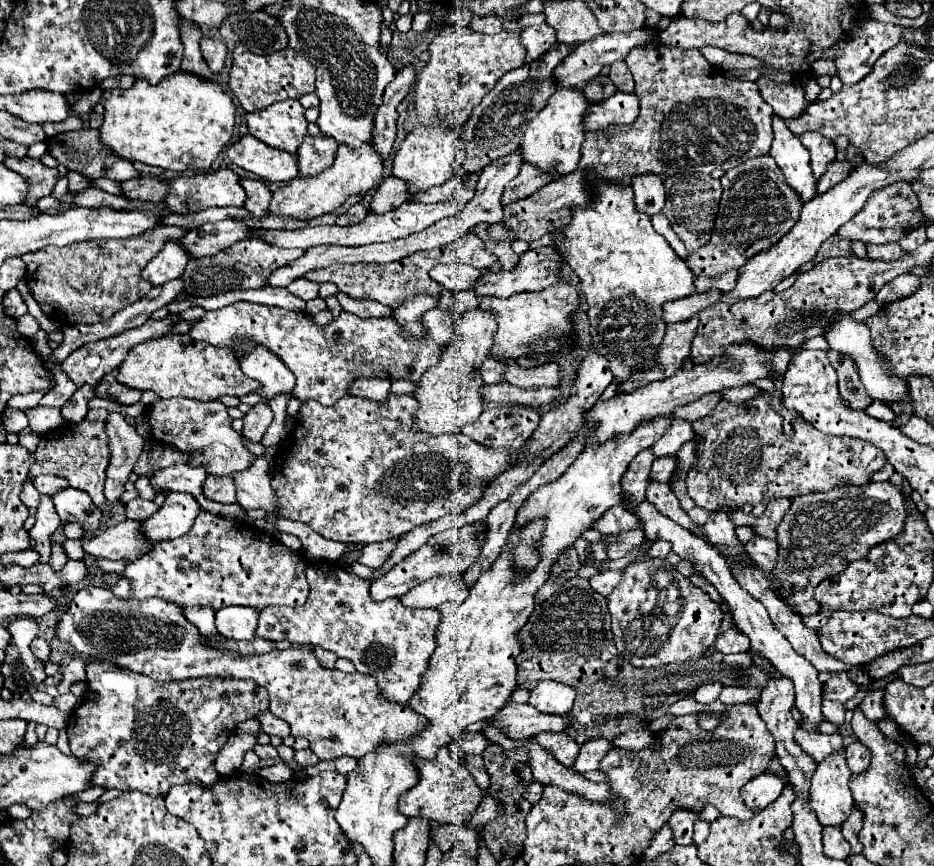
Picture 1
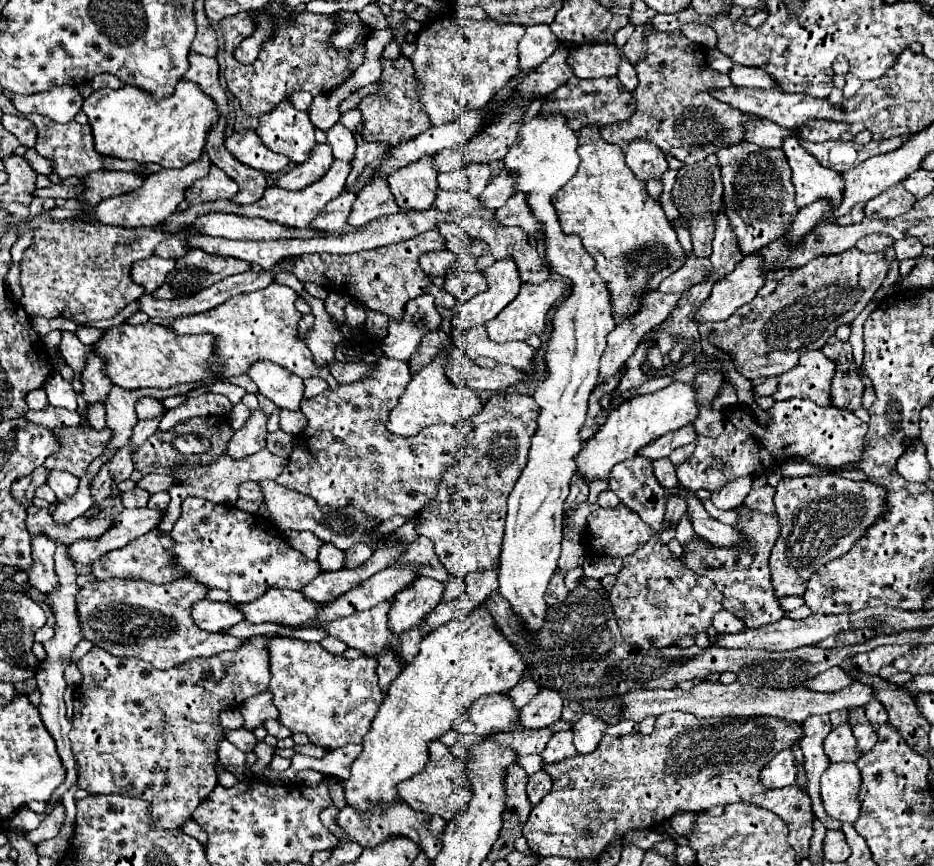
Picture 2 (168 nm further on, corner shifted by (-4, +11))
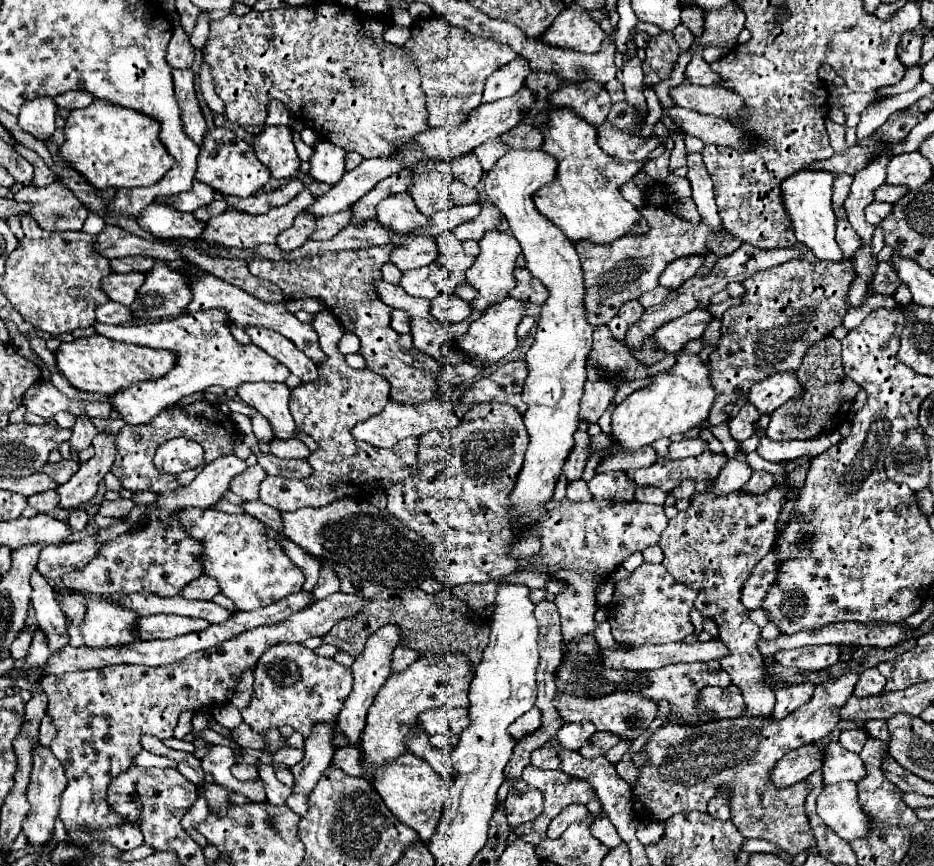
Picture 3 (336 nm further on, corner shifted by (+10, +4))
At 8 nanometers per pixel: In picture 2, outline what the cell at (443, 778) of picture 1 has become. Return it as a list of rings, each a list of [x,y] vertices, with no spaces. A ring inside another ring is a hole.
[[[432,741],[430,743],[430,761],[426,769],[408,781],[402,781],[398,787],[398,795],[402,801],[406,801],[412,809],[440,815],[446,821],[456,817],[456,813],[464,811],[468,807],[468,801],[472,799],[472,785],[468,783],[468,769],[464,763],[442,743],[442,741]]]

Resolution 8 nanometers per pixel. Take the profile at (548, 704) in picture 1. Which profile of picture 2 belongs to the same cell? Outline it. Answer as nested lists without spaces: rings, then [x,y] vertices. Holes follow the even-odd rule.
[[[540,689],[540,693],[536,693],[536,697],[532,697],[532,701],[522,709],[520,721],[524,727],[542,729],[558,721],[560,713],[562,713],[560,695],[548,689]]]

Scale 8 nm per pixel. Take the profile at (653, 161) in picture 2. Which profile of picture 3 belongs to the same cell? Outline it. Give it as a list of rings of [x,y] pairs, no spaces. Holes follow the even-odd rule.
[[[608,120],[596,128],[598,130],[598,144],[608,152],[610,156],[618,160],[642,160],[648,158],[652,150],[656,150],[662,142],[660,138],[640,138],[638,134],[632,132],[622,132],[620,128],[614,128]]]

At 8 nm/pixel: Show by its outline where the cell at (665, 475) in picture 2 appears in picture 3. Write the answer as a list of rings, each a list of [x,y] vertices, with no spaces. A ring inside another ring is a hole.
[[[636,488],[636,500],[638,502],[646,502],[646,504],[664,504],[666,502],[666,492],[662,492],[660,488]]]

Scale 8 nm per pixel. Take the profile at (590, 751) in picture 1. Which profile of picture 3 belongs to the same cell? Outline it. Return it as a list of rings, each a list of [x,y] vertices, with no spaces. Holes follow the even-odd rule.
[[[576,722],[576,724],[564,724],[558,732],[558,740],[562,742],[562,748],[568,750],[580,750],[582,744],[596,732],[594,724],[590,722]]]

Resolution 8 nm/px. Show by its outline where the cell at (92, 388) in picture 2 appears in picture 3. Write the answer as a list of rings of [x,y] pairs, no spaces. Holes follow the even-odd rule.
[[[78,416],[78,418],[76,418],[76,424],[74,424],[74,428],[72,428],[70,448],[72,448],[74,452],[80,452],[80,450],[92,446],[94,436],[96,436],[96,430],[94,430],[90,418],[88,418],[88,416]]]

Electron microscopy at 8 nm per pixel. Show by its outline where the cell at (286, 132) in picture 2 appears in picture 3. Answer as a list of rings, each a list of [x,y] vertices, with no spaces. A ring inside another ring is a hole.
[[[266,126],[264,132],[254,138],[254,152],[258,160],[270,168],[272,178],[290,180],[298,174],[300,158],[294,150],[292,132],[286,126]]]

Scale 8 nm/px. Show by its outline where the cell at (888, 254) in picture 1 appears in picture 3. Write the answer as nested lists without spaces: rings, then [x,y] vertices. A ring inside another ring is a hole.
[[[838,218],[836,220],[836,242],[840,244],[840,248],[844,250],[844,254],[848,258],[852,258],[854,252],[862,246],[860,236],[850,228],[850,224],[848,224],[846,218]]]

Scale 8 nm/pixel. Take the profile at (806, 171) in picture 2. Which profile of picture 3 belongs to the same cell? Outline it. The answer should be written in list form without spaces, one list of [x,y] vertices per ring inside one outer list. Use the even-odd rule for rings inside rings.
[[[806,170],[798,172],[782,182],[782,192],[784,192],[784,208],[790,214],[796,238],[800,244],[806,244],[818,260],[826,262],[842,262],[846,260],[842,248],[838,248],[834,240],[834,230],[836,230],[836,216],[832,212],[832,182],[834,174],[826,170]]]

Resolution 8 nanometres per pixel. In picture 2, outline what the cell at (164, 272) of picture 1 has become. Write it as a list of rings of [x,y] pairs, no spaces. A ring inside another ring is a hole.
[[[152,255],[132,265],[132,279],[138,285],[142,285],[146,293],[152,293],[164,283],[164,277],[168,275],[168,271],[172,271],[172,265],[174,265],[174,259],[162,259],[158,255]]]

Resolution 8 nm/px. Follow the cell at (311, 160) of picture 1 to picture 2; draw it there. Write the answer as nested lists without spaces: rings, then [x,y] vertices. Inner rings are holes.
[[[316,143],[314,151],[308,155],[308,161],[296,165],[290,173],[282,175],[276,185],[284,189],[304,189],[306,185],[318,181],[334,163],[332,157],[332,147],[328,143]]]

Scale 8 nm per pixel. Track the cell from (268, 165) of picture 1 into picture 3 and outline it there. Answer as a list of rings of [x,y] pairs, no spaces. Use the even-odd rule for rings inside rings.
[[[216,126],[216,128],[208,128],[204,142],[200,146],[196,180],[206,182],[208,186],[214,188],[214,192],[220,192],[222,196],[232,194],[232,196],[246,198],[256,194],[270,180],[270,170],[256,158],[250,144],[238,138],[232,130],[224,126]]]

